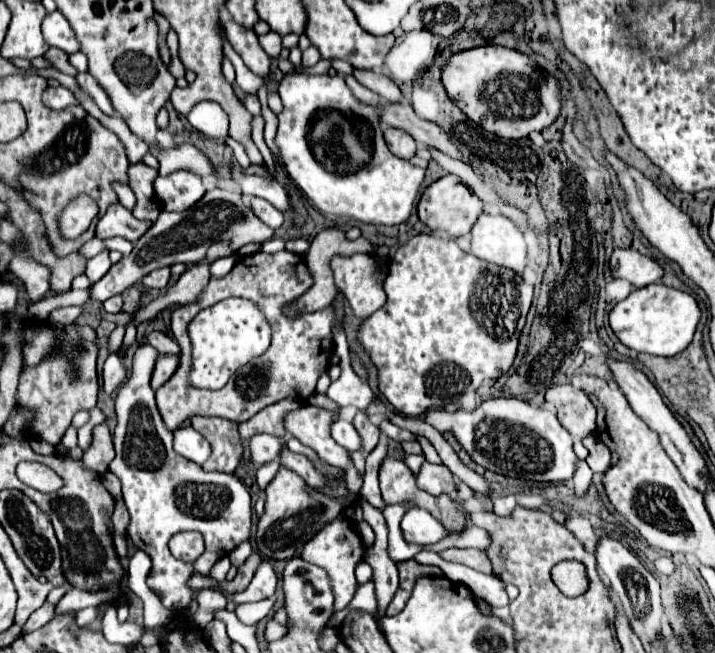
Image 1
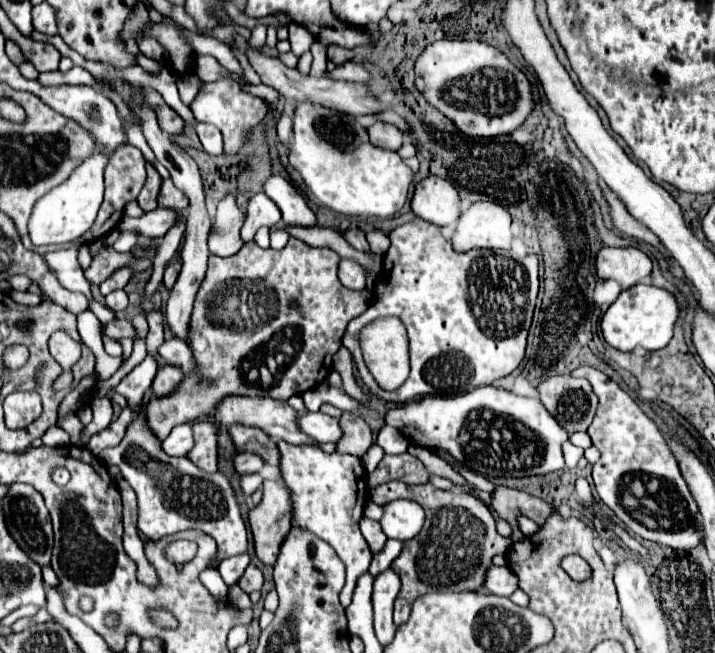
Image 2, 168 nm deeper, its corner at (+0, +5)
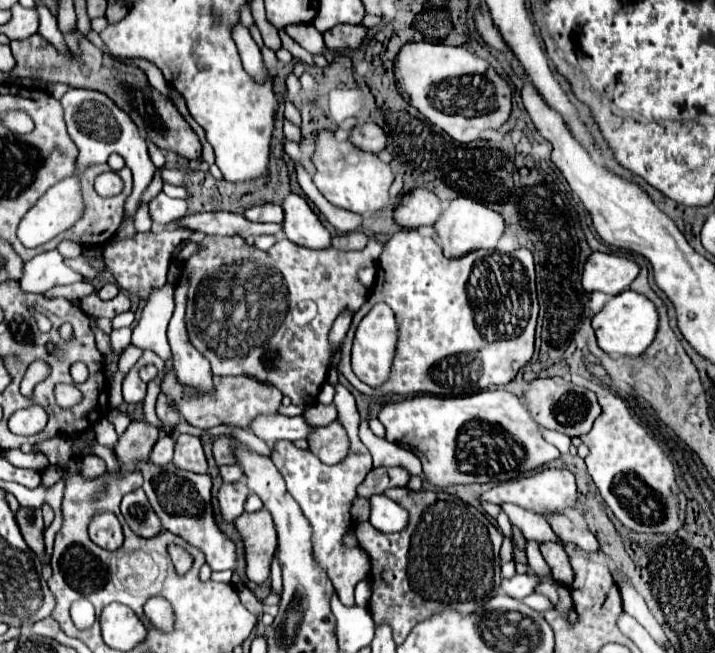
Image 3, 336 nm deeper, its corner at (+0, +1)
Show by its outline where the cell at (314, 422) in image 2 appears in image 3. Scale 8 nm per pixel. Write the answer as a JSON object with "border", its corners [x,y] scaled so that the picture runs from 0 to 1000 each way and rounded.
{"border":[[[361,634],[347,658],[352,665],[358,665],[364,674],[369,677],[386,677],[386,674],[417,674],[417,671],[428,671],[436,655],[434,649],[425,643],[425,637],[392,637],[392,634]]]}

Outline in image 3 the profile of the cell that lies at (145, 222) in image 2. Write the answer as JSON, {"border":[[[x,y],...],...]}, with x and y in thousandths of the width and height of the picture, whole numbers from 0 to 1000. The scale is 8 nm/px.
{"border":[[[285,325],[285,328],[263,328],[252,340],[246,340],[255,349],[280,352],[285,358],[305,358],[305,361],[361,361],[361,358],[394,358],[394,343],[361,343],[350,340],[338,328],[327,325]]]}

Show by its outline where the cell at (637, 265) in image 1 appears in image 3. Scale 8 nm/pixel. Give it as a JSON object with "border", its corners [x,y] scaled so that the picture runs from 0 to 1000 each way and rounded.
{"border":[[[828,386],[814,413],[814,441],[820,447],[836,444],[850,453],[862,453],[881,438],[892,417],[895,417],[892,404],[878,395]]]}

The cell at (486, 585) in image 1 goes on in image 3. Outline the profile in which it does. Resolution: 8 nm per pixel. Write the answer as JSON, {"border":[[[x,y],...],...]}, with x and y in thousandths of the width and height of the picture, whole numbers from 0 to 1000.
{"border":[[[741,876],[738,879],[722,879],[716,888],[702,891],[702,904],[705,904],[705,910],[710,910],[716,916],[730,919],[733,913],[741,913],[750,904],[752,891],[755,891],[755,885],[750,879],[741,879]]]}

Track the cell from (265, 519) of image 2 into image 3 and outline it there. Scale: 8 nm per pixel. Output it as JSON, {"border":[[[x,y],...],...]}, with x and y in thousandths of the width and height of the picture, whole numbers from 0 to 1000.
{"border":[[[364,781],[364,784],[341,784],[338,790],[330,793],[327,799],[336,824],[338,824],[338,833],[341,833],[341,848],[344,848],[344,882],[350,891],[358,891],[358,894],[366,894],[375,882],[378,882],[378,858],[386,845],[386,836],[389,836],[389,821],[386,821],[386,809],[383,809],[383,799],[380,799],[380,790],[375,781]]]}

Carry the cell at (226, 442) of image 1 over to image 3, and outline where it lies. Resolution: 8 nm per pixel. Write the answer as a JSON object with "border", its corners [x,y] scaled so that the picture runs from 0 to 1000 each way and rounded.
{"border":[[[252,665],[246,671],[246,680],[243,680],[243,701],[241,701],[241,708],[252,720],[288,726],[291,711],[288,711],[288,698],[285,698],[280,671],[269,668],[269,665]]]}

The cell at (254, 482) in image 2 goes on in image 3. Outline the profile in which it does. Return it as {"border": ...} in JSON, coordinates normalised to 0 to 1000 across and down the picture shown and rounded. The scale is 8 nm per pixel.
{"border":[[[327,738],[327,741],[310,741],[305,750],[305,772],[308,772],[308,787],[313,799],[324,799],[330,790],[341,784],[341,769],[347,763],[347,747],[341,738]]]}

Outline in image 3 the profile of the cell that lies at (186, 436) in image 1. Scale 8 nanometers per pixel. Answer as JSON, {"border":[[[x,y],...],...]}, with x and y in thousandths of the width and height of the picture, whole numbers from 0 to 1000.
{"border":[[[224,668],[213,686],[213,695],[207,698],[213,711],[218,714],[229,714],[241,704],[241,695],[243,695],[243,671],[229,671]]]}

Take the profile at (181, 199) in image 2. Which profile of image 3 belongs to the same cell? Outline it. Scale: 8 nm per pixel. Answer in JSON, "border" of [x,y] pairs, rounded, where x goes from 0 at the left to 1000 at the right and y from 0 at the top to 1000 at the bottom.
{"border":[[[229,294],[221,297],[213,309],[207,309],[207,319],[210,319],[210,334],[213,340],[224,343],[224,346],[232,346],[238,340],[246,340],[252,334],[260,331],[260,309],[257,306],[243,306],[243,303],[235,303]]]}

